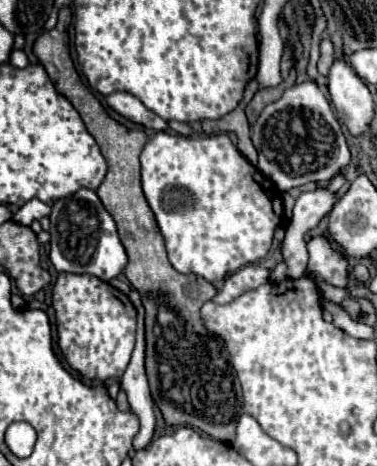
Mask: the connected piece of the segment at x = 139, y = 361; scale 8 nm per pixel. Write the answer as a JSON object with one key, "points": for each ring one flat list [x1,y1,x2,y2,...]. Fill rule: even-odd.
{"points":[[140,306,136,311,137,328,134,351,132,351,132,359,128,363,128,369,124,371,120,381,122,381,122,389,128,395,130,413,134,413,140,421,140,431,134,437,134,449,144,449,152,439,156,419,154,419,154,403,150,397,145,370,145,309]]}

